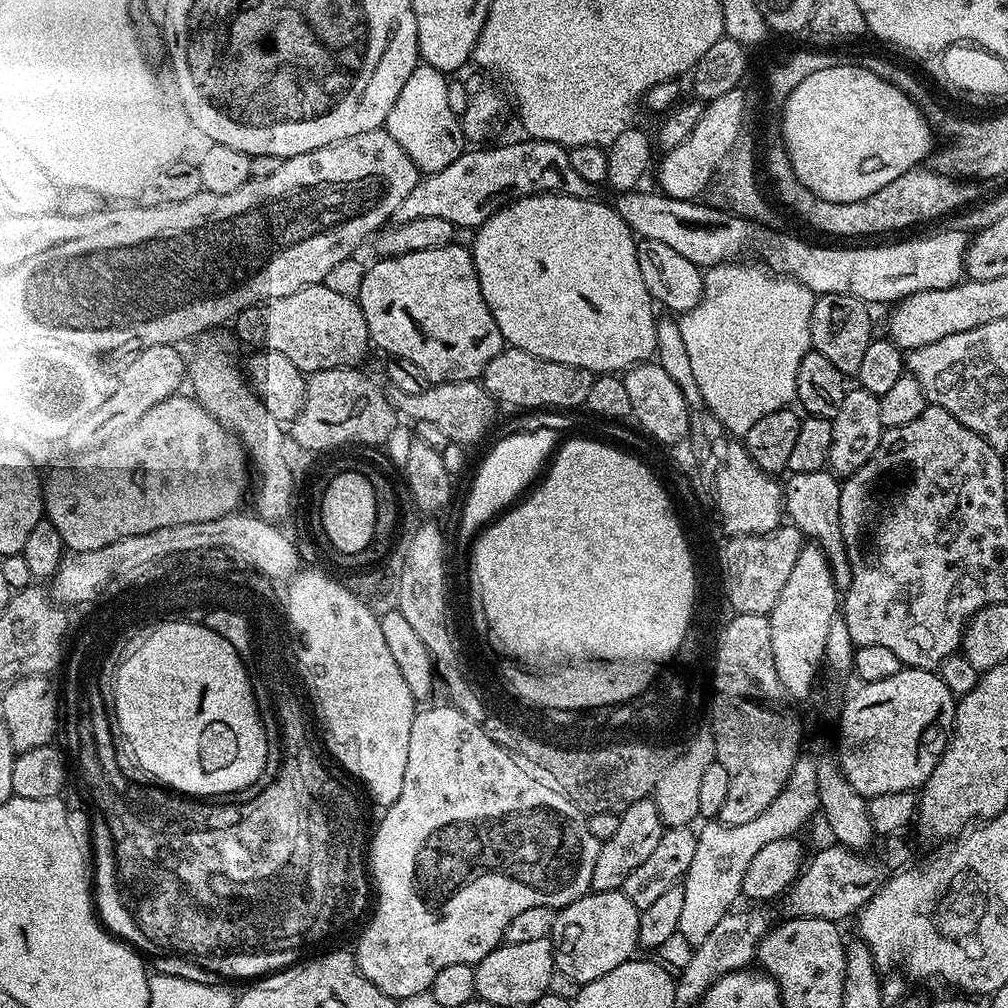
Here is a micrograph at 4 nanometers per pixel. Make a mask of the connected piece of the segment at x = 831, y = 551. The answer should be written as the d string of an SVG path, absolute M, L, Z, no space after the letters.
M831 471L797 472L786 484L786 516L805 537L823 546L834 569L837 585L847 586L852 582L852 569L844 546L844 535L840 529L840 491L842 484Z

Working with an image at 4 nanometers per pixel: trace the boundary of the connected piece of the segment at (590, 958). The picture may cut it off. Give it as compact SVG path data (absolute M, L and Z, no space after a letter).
M589 891L586 896L579 896L574 903L568 904L555 913L552 922L552 963L555 971L562 974L570 974L574 982L589 984L594 978L602 978L602 974L610 974L614 966L622 966L622 962L633 959L637 955L640 939L641 909L630 902L630 898L624 896L623 891L594 892Z

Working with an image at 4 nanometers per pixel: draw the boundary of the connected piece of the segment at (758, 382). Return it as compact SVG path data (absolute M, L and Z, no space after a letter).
M729 262L726 264L716 264L704 272L704 297L688 312L679 317L680 333L682 342L686 342L686 354L690 358L692 367L692 379L700 390L703 403L708 404L708 408L721 420L723 427L732 434L747 434L750 426L766 414L774 414L779 408L787 408L796 400L796 383L798 382L798 370L802 366L802 358L813 347L812 343L812 313L816 311L818 303L817 297L806 285L800 283L785 274L777 274L767 267L759 268L758 265L744 264L748 262Z

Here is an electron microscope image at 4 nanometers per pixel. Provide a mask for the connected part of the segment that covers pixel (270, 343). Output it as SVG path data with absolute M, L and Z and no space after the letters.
M326 282L247 308L242 320L245 334L257 344L257 349L286 354L305 374L363 365L364 355L370 349L368 326L359 299L330 290Z

